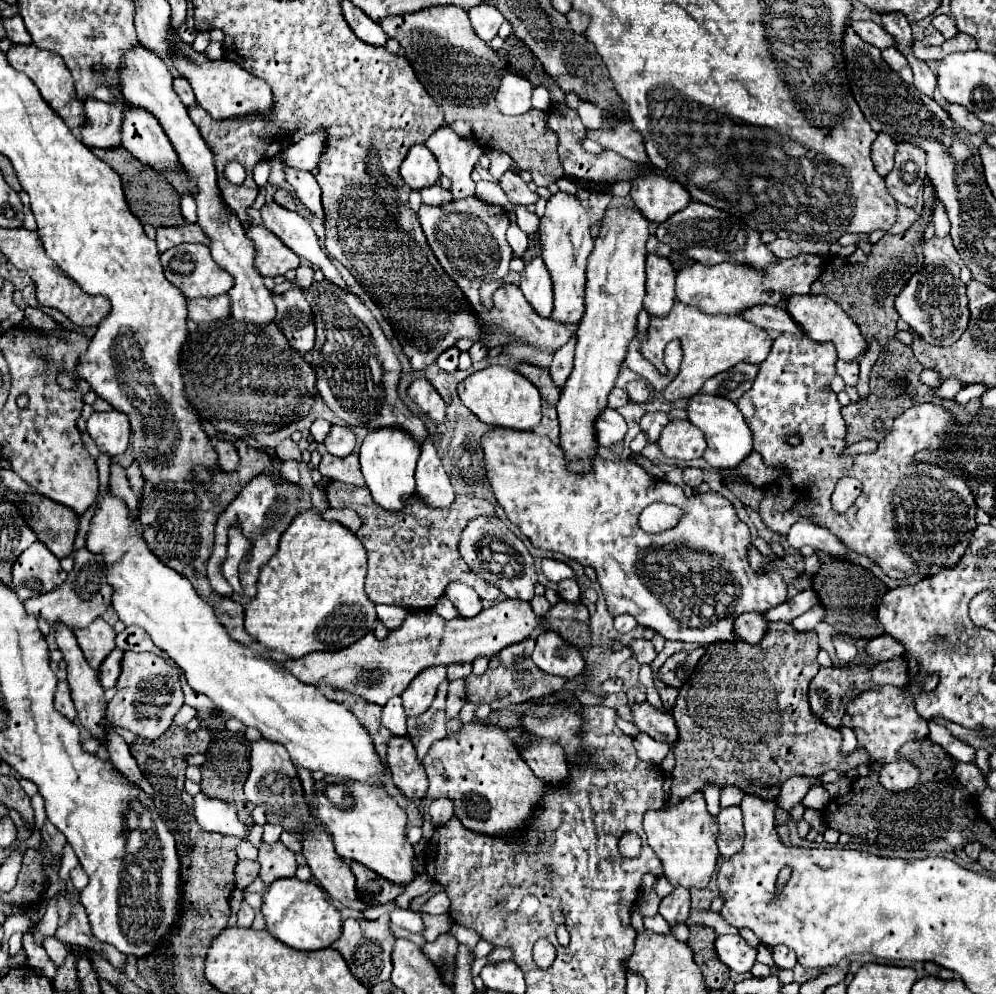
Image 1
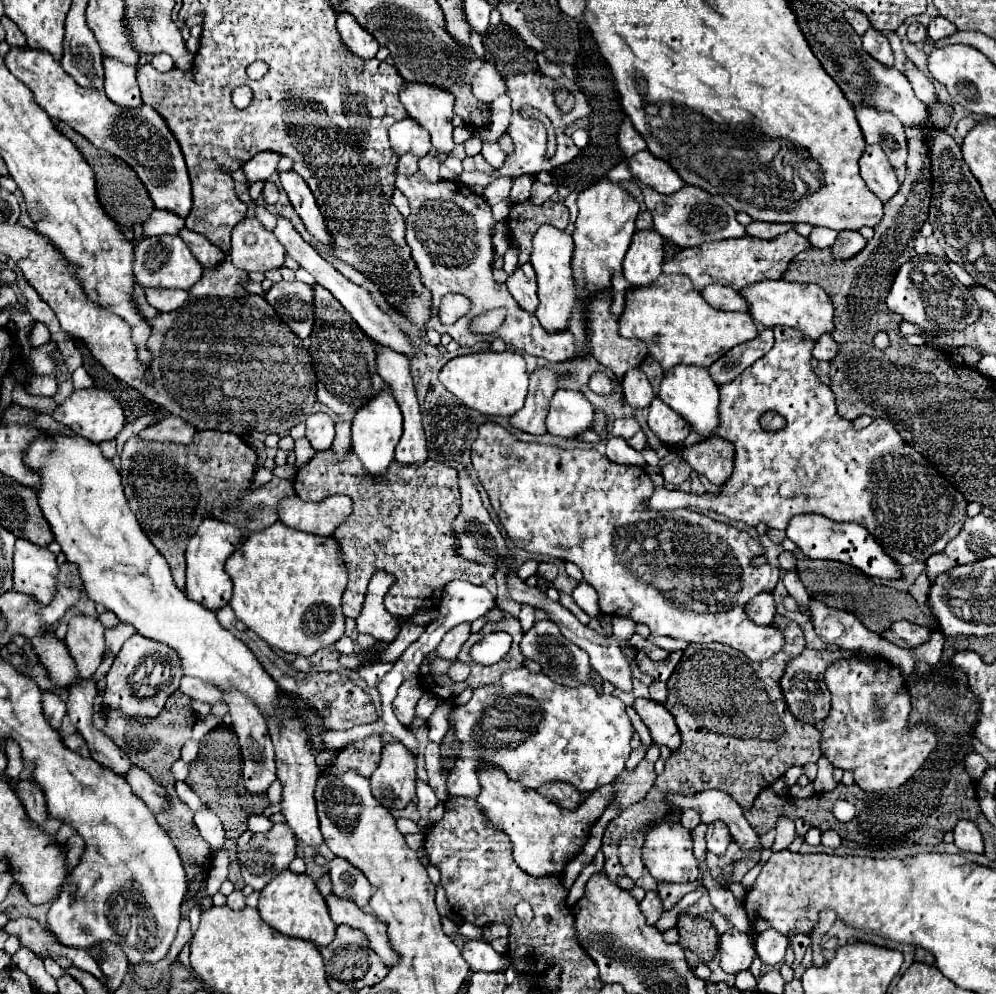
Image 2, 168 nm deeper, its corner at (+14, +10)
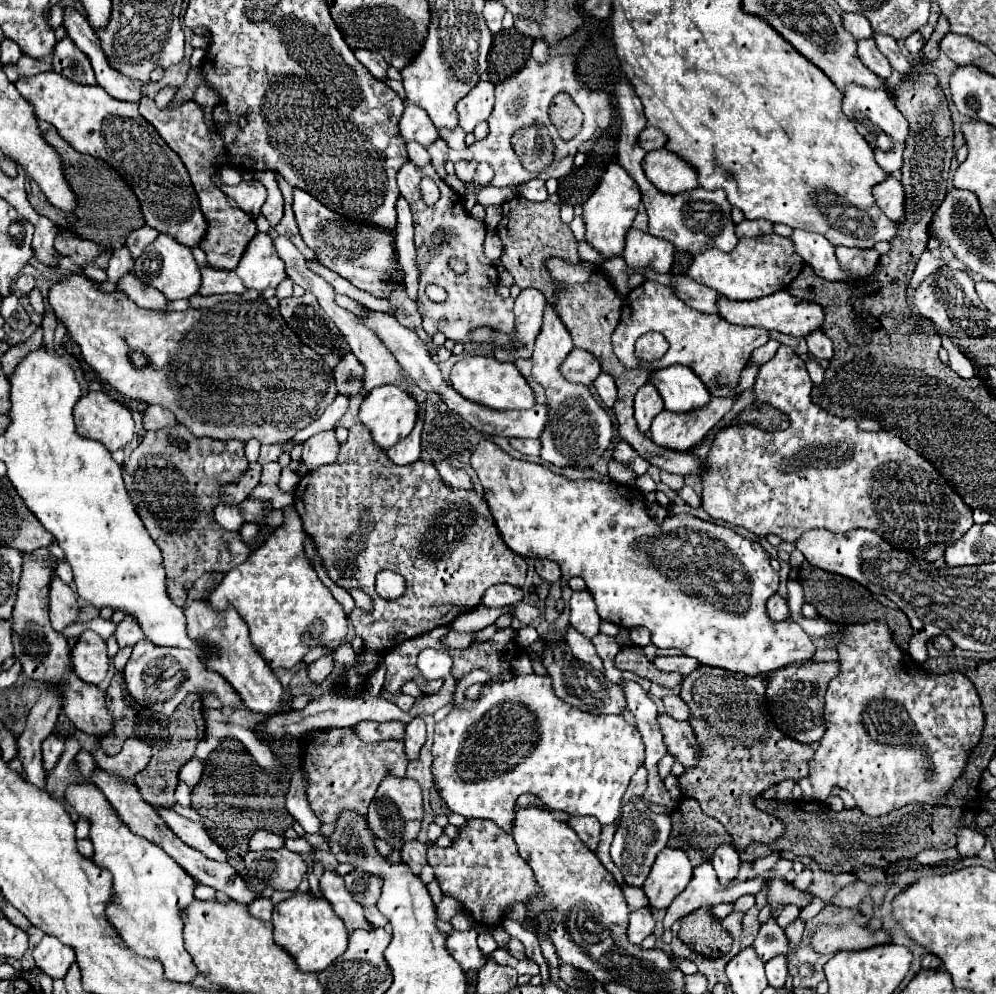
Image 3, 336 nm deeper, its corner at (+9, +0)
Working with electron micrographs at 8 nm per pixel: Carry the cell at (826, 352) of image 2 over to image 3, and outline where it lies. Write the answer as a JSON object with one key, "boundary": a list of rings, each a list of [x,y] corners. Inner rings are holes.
{"boundary":[[[814,332],[810,334],[810,338],[806,340],[808,342],[808,350],[814,358],[818,360],[832,360],[834,358],[834,348],[832,348],[832,340],[824,334],[824,332]]]}

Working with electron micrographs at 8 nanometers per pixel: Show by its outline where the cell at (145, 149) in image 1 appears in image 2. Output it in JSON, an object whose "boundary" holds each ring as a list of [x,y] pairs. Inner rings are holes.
{"boundary":[[[103,52],[103,68],[105,68],[103,90],[109,100],[113,100],[117,106],[123,108],[137,108],[143,104],[135,78],[135,68],[129,68],[119,60],[105,56],[105,52]]]}

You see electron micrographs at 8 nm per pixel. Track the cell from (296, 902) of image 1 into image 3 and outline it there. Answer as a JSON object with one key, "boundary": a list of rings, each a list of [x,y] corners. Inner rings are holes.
{"boundary":[[[308,892],[286,898],[274,906],[272,924],[276,944],[288,950],[296,958],[300,970],[304,972],[322,972],[340,954],[346,952],[348,932],[342,926],[342,920],[338,920],[336,914],[332,914],[330,904],[324,898],[316,898]]]}

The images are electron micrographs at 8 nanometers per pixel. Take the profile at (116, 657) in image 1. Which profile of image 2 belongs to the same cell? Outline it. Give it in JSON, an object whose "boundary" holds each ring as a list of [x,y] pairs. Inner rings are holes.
{"boundary":[[[119,622],[115,628],[107,628],[105,630],[105,640],[107,640],[107,652],[113,652],[117,654],[123,646],[123,642],[127,638],[131,638],[135,634],[135,628],[131,624],[125,624],[125,622]]]}

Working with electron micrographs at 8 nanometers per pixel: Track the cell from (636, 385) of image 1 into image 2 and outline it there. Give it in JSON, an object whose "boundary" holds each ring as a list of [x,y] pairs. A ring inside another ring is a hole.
{"boundary":[[[633,368],[631,372],[625,374],[623,396],[625,396],[625,402],[635,410],[647,408],[651,404],[651,400],[655,398],[653,388],[641,368]]]}

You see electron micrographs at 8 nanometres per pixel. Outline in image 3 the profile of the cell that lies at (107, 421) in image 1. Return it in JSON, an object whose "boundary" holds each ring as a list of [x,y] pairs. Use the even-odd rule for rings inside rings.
{"boundary":[[[104,392],[84,394],[74,406],[74,422],[82,438],[98,440],[110,452],[124,448],[134,436],[130,410],[110,400]]]}

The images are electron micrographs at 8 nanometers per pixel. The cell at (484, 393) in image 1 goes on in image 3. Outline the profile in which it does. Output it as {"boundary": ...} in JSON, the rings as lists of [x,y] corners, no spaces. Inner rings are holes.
{"boundary":[[[464,356],[452,366],[450,384],[466,400],[492,410],[528,410],[536,404],[534,390],[514,366],[514,362],[498,362],[494,356]]]}

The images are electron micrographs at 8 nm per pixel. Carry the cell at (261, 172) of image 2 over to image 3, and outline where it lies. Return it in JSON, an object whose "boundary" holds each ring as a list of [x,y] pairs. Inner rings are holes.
{"boundary":[[[216,178],[218,186],[240,206],[240,210],[244,210],[246,214],[250,214],[252,218],[256,218],[260,214],[260,208],[266,200],[266,188],[260,180],[252,178],[252,180],[244,180],[238,186],[226,186]]]}

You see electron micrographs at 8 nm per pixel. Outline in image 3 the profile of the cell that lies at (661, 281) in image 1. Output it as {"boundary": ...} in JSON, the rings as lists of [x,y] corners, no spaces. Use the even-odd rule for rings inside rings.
{"boundary":[[[632,228],[622,258],[632,270],[654,270],[664,274],[670,272],[674,260],[674,246],[662,238]]]}

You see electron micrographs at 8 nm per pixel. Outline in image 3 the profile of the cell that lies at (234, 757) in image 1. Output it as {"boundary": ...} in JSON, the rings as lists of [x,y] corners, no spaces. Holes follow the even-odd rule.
{"boundary":[[[226,738],[226,742],[222,742],[222,746],[206,758],[202,778],[192,790],[192,806],[202,814],[204,828],[214,842],[218,842],[218,846],[224,850],[236,850],[240,856],[244,856],[248,852],[248,840],[258,828],[282,836],[294,824],[294,818],[284,806],[292,772],[294,770],[290,768],[278,782],[254,762],[240,740]]]}

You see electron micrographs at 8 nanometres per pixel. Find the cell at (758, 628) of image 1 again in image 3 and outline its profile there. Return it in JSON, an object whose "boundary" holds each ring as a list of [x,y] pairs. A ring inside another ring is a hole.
{"boundary":[[[774,594],[774,596],[768,600],[766,608],[768,608],[770,620],[774,620],[774,622],[788,620],[788,604],[786,604],[786,600],[784,600],[780,594]]]}

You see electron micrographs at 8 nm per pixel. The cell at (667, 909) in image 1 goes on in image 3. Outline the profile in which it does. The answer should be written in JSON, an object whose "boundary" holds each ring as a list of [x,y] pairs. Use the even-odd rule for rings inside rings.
{"boundary":[[[642,908],[630,914],[630,924],[628,924],[628,938],[630,942],[644,942],[650,934],[654,934],[656,928],[656,920],[650,908]]]}

